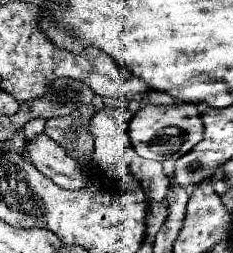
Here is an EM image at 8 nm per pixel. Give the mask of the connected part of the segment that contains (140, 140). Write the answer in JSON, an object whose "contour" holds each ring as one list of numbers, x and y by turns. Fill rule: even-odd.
{"contour":[[184,103,184,105,172,105,172,107,162,107,162,105,144,105,138,113,134,113,128,135,132,139,132,145,140,157,146,159,178,159,184,153,188,153,198,141,202,141,204,135,204,125,200,119,200,113,196,105]]}

